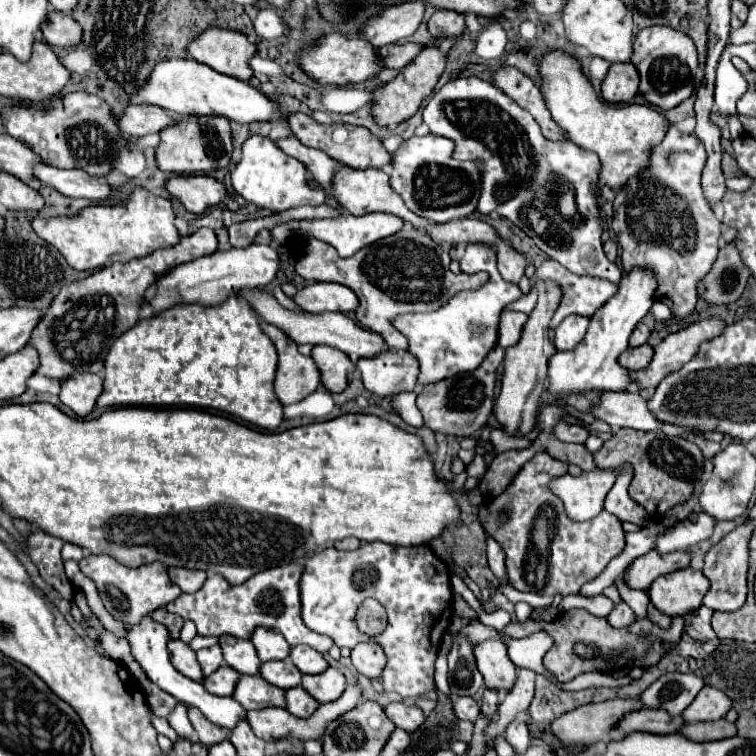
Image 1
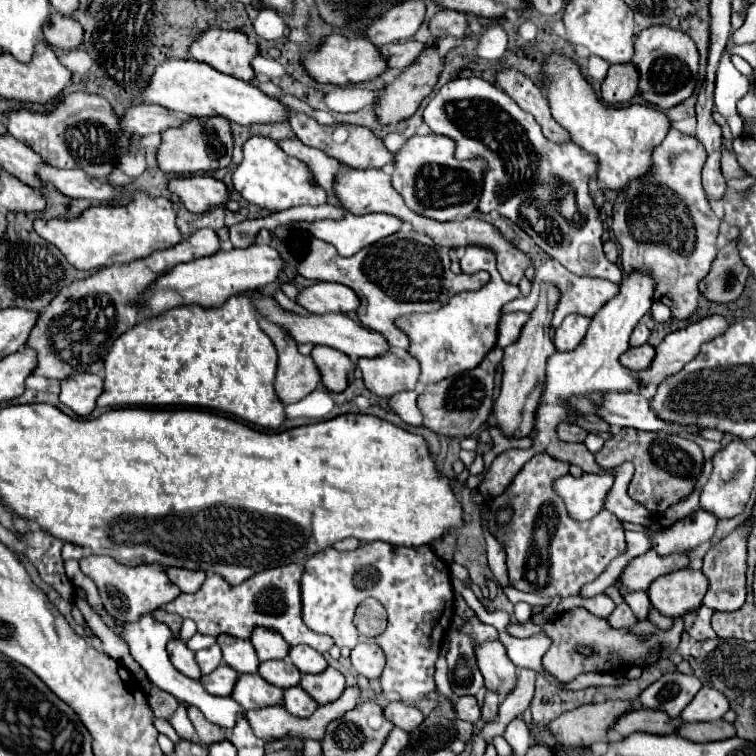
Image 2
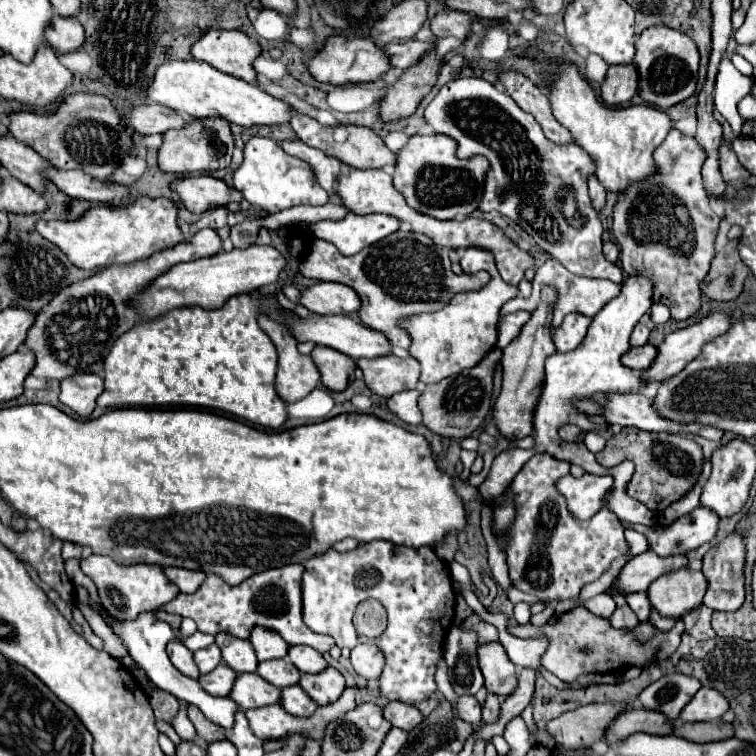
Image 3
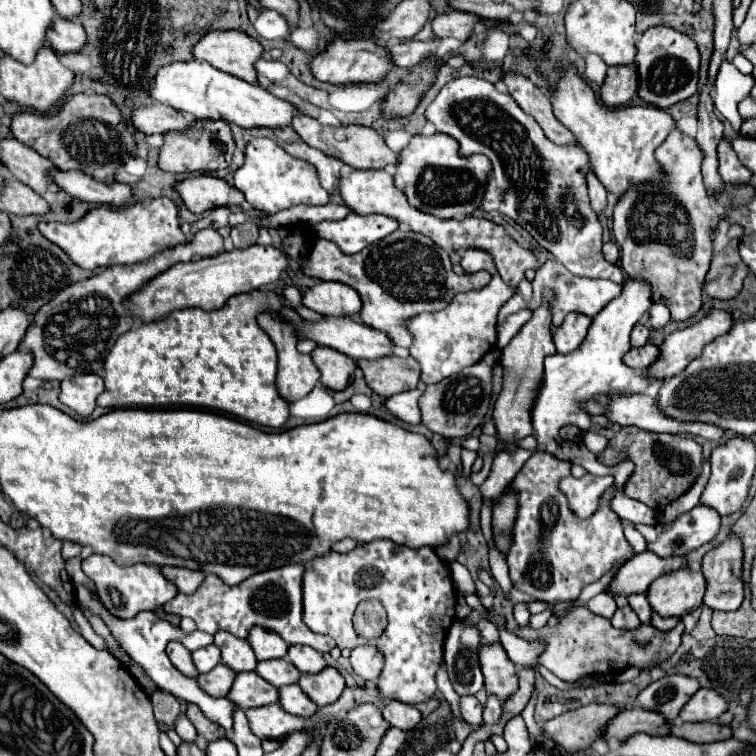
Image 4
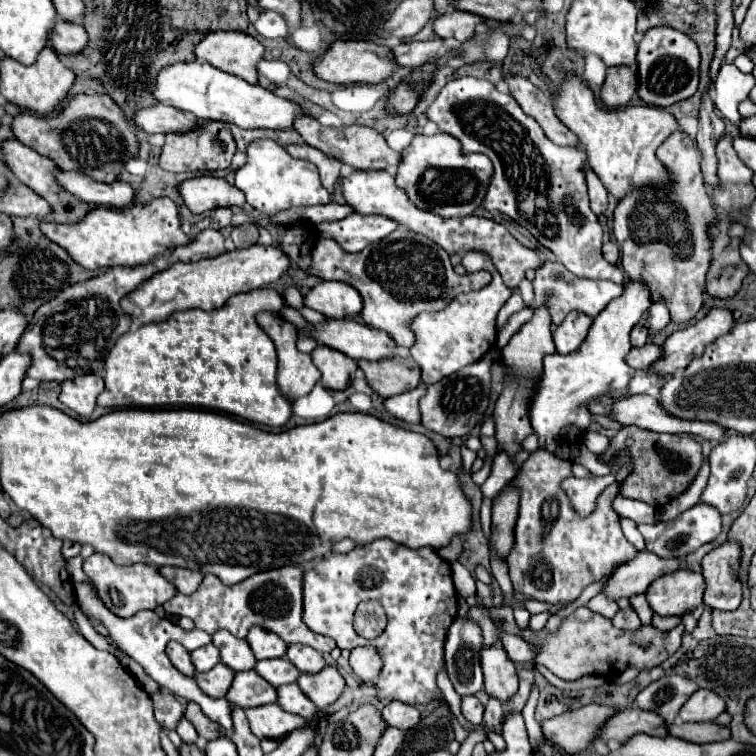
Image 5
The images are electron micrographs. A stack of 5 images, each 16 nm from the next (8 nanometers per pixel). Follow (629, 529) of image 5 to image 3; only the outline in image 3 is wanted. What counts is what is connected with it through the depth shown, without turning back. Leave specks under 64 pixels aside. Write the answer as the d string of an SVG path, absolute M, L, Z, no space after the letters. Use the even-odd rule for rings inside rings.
M626 530L626 542L628 542L628 552L632 552L634 556L642 554L648 550L648 538L636 530Z

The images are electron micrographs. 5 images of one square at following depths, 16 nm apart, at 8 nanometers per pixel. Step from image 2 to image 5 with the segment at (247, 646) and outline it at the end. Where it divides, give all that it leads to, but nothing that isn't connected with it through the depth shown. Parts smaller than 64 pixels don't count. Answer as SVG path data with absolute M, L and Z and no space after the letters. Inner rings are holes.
M216 632L214 646L220 650L222 662L228 668L232 668L234 672L254 670L256 658L252 656L252 648L248 648L246 640L240 640L240 638L232 636L230 632Z

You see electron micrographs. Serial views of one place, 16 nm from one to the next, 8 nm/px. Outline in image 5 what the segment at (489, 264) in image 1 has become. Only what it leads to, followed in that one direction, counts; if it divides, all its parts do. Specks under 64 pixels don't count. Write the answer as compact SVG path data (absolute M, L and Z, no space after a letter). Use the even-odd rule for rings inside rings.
M466 252L462 256L462 266L466 272L490 272L492 282L482 290L459 294L440 312L418 314L412 320L410 328L414 334L414 344L410 348L410 356L420 364L424 384L434 384L444 376L456 374L460 368L474 364L496 346L496 316L504 302L512 296L512 288L502 282L500 272L496 272L490 256L484 252Z

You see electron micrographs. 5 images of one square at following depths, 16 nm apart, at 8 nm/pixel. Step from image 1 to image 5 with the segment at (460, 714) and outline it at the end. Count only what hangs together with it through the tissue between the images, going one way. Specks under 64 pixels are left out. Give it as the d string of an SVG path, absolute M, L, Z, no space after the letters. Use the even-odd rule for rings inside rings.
M464 696L462 698L462 716L474 724L474 726L480 726L482 724L482 712L484 712L484 706L480 704L480 700L476 696Z

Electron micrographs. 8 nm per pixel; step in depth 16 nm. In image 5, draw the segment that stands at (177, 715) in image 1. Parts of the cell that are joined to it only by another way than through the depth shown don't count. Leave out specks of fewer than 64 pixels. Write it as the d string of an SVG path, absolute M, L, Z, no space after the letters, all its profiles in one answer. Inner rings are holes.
M184 716L180 718L180 724L178 724L176 732L178 732L178 736L180 736L184 742L188 742L188 744L194 744L194 742L198 740L198 734L196 734L194 726L192 726Z

